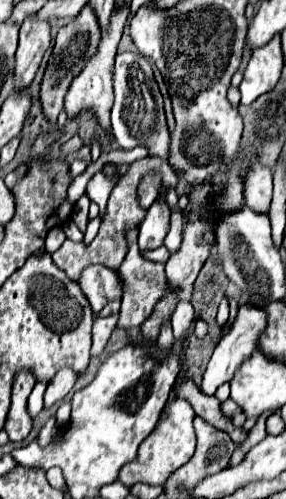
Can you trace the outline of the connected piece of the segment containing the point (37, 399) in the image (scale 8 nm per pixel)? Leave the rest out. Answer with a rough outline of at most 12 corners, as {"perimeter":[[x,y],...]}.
{"perimeter":[[36,382],[27,401],[32,418],[44,407],[47,382]]}

